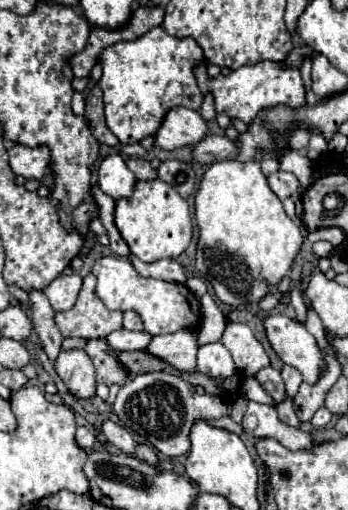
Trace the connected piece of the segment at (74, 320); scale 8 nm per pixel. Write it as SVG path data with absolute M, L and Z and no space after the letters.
M90 273L84 277L84 285L76 305L66 313L56 313L56 325L62 337L104 339L112 331L122 327L122 311L106 309L94 287L96 277Z

